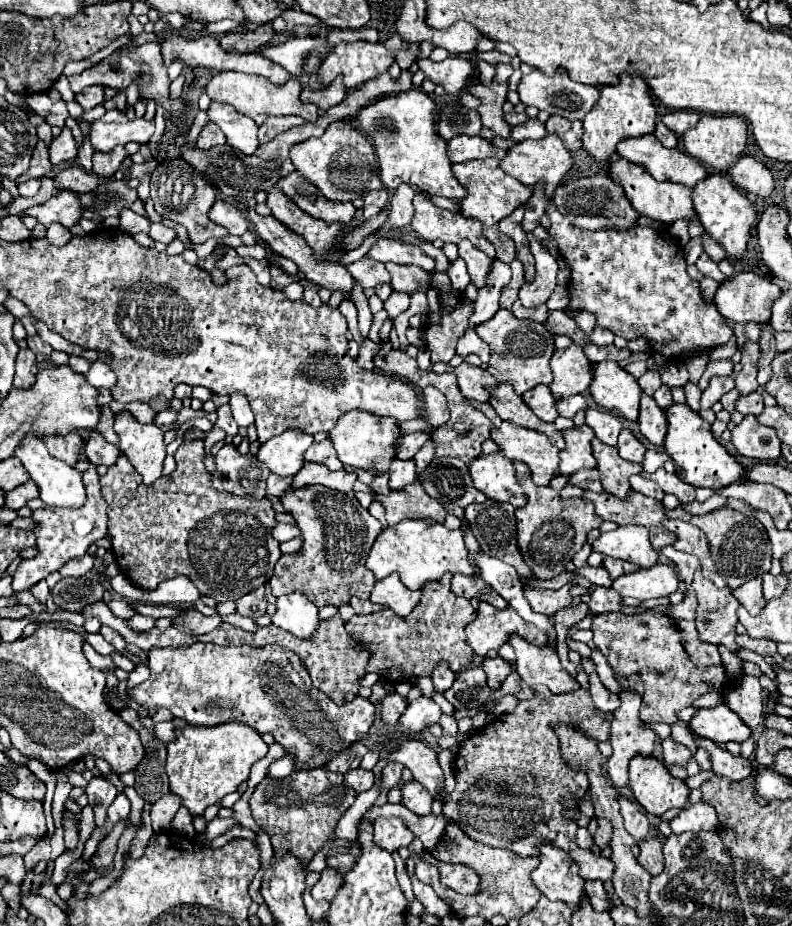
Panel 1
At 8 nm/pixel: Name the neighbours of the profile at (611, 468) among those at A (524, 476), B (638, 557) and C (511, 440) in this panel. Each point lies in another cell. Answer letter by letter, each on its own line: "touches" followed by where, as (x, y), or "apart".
A: apart
B: apart
C: apart

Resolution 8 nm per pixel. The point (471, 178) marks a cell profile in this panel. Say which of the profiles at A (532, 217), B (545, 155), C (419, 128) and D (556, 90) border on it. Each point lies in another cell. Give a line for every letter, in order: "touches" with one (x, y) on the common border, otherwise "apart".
A: touches (530, 197)
B: touches (512, 177)
C: touches (459, 182)
D: apart

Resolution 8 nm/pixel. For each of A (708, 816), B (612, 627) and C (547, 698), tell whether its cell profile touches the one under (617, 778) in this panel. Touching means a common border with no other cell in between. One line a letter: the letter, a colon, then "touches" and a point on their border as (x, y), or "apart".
A: apart
B: touches (639, 709)
C: touches (609, 726)

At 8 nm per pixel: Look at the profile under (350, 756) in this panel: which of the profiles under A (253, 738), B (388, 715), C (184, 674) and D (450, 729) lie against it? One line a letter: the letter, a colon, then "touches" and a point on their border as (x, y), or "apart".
A: apart
B: apart
C: touches (341, 751)
D: apart

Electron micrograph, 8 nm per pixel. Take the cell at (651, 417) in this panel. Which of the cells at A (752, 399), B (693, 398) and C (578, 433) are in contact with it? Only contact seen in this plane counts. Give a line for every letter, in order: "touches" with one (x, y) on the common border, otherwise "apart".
A: apart
B: apart
C: apart

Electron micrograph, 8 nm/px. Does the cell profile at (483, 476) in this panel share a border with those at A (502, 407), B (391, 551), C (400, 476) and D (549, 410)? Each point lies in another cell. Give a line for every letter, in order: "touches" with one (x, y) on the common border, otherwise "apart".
A: apart
B: apart
C: apart
D: apart

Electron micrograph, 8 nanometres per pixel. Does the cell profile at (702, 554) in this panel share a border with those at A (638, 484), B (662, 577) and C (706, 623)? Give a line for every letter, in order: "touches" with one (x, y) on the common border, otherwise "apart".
A: apart
B: apart
C: touches (705, 576)

